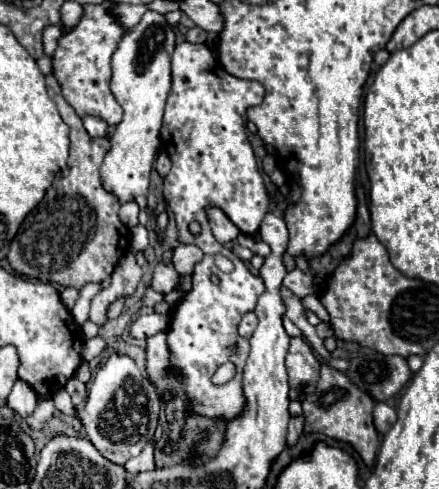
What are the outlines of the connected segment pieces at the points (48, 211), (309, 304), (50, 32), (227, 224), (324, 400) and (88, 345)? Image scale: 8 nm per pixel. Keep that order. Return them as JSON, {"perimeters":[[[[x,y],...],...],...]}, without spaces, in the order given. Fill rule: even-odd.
{"perimeters":[[[[52,74],[46,76],[46,88],[56,102],[62,120],[70,126],[70,156],[66,168],[52,182],[42,202],[22,222],[10,244],[8,262],[22,276],[58,284],[62,288],[82,288],[88,282],[100,284],[110,278],[130,242],[130,230],[118,218],[120,202],[104,190],[100,180],[100,166],[110,150],[110,142],[108,138],[92,140],[88,136],[74,108],[62,98],[60,86]]],[[[310,294],[310,296],[306,296],[304,300],[302,300],[302,304],[304,304],[304,308],[308,308],[308,310],[312,310],[314,314],[318,314],[322,320],[326,320],[328,322],[328,312],[324,310],[324,306],[320,304],[320,300],[314,296],[314,294]]],[[[48,26],[44,28],[44,34],[42,34],[42,44],[44,44],[44,52],[46,54],[54,54],[54,48],[56,48],[56,42],[58,38],[62,36],[62,28],[60,26]]],[[[208,208],[208,220],[210,220],[212,234],[220,244],[236,242],[240,230],[230,222],[230,218],[220,208]]],[[[322,366],[320,380],[318,380],[314,392],[306,394],[302,408],[304,408],[302,414],[306,418],[306,424],[304,424],[306,432],[322,432],[330,438],[350,442],[368,466],[374,464],[376,450],[380,446],[378,432],[372,424],[374,400],[366,392],[360,392],[360,388],[356,388],[356,384],[352,384],[348,380],[348,376],[344,376],[344,372],[330,368],[330,366]]],[[[92,338],[92,340],[84,340],[84,348],[82,348],[82,358],[84,360],[92,360],[96,354],[100,354],[104,348],[102,338]]]]}

